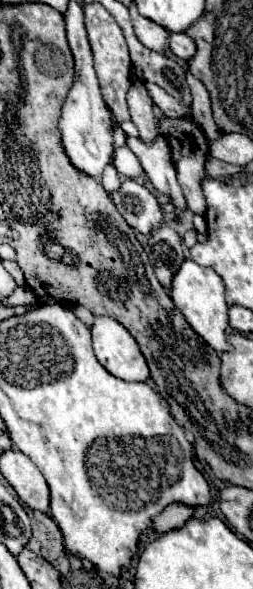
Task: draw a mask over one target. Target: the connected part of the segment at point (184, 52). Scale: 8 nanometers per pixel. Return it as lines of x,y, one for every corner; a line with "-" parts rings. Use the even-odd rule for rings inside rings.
169,32
167,40
169,40
171,52
173,52
175,56
179,56
179,58
189,60
189,58
195,54
195,42
193,42
189,36
179,34
179,32

